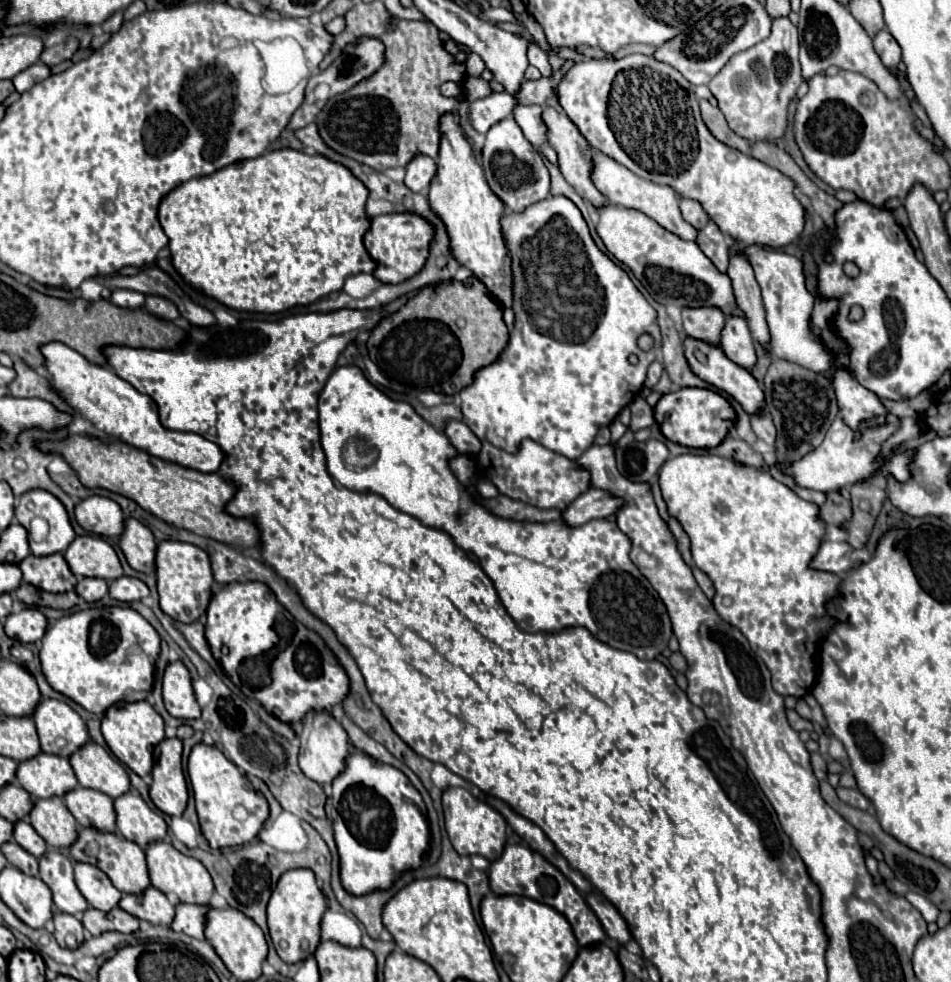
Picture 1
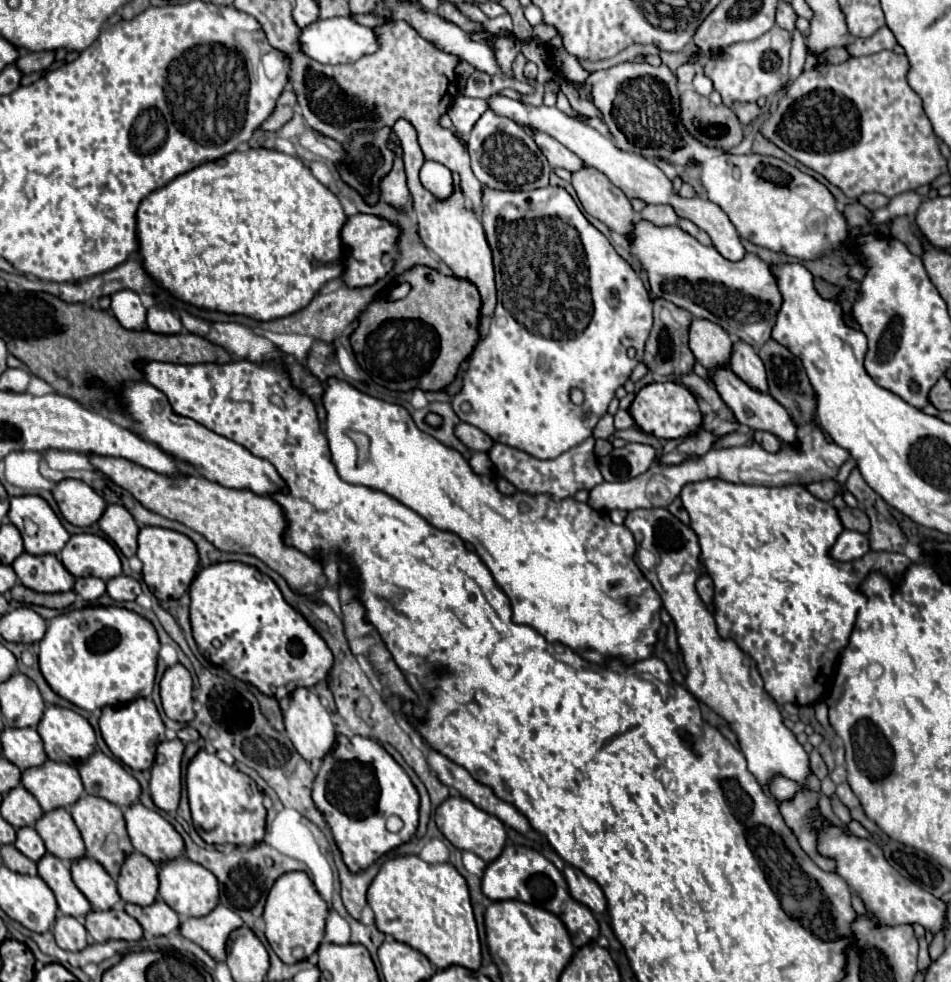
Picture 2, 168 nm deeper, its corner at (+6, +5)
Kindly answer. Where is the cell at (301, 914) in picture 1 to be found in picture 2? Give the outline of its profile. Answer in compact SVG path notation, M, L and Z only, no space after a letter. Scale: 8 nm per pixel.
M287 872L285 876L281 876L281 880L277 880L277 884L273 884L267 896L267 904L263 912L265 938L271 944L273 952L285 964L295 964L297 958L293 956L293 948L301 946L305 950L305 958L309 958L319 948L325 934L327 914L329 914L329 906L319 896L309 876L305 872Z

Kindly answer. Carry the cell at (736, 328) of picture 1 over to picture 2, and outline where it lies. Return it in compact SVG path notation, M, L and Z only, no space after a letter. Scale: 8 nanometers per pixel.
M735 342L733 346L733 360L729 360L731 370L753 390L757 392L769 392L767 376L765 376L765 366L757 352L749 348L749 344Z

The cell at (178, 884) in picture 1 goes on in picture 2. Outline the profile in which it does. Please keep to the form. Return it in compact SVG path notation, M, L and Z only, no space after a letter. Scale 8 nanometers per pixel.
M177 858L177 860L173 860L165 866L159 866L159 876L161 876L159 896L179 916L187 916L187 918L207 916L219 902L217 878L207 868L203 868L201 864L191 862L189 858Z

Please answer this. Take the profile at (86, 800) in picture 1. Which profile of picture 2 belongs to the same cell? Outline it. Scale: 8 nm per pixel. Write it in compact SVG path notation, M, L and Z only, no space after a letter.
M83 796L77 804L71 806L71 816L73 816L83 840L85 840L85 848L87 848L89 856L95 858L111 878L117 878L125 858L135 852L131 840L129 840L127 828L125 828L123 810L119 806L103 800L103 798Z

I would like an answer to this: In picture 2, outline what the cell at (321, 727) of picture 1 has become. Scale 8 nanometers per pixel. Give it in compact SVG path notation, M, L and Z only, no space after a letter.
M295 688L289 698L289 708L283 712L283 722L289 740L293 742L295 750L307 760L321 760L325 752L333 746L333 718L331 712L319 702L319 696L313 694L309 688Z

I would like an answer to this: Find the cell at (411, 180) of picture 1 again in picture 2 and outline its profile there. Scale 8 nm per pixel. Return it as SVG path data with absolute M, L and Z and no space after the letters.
M427 160L421 168L421 184L437 198L437 200L445 200L449 198L455 190L453 190L453 178L451 178L451 170L445 168L443 164L431 162Z

